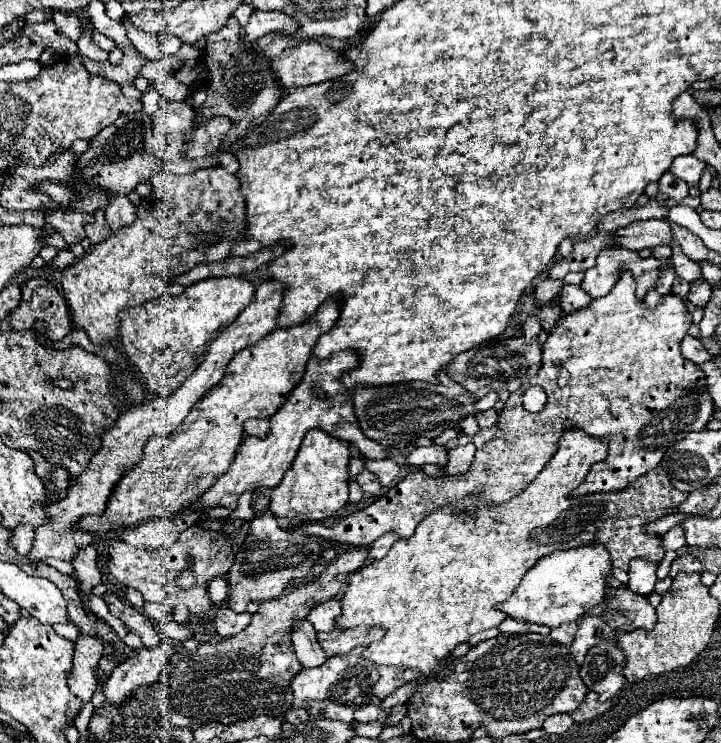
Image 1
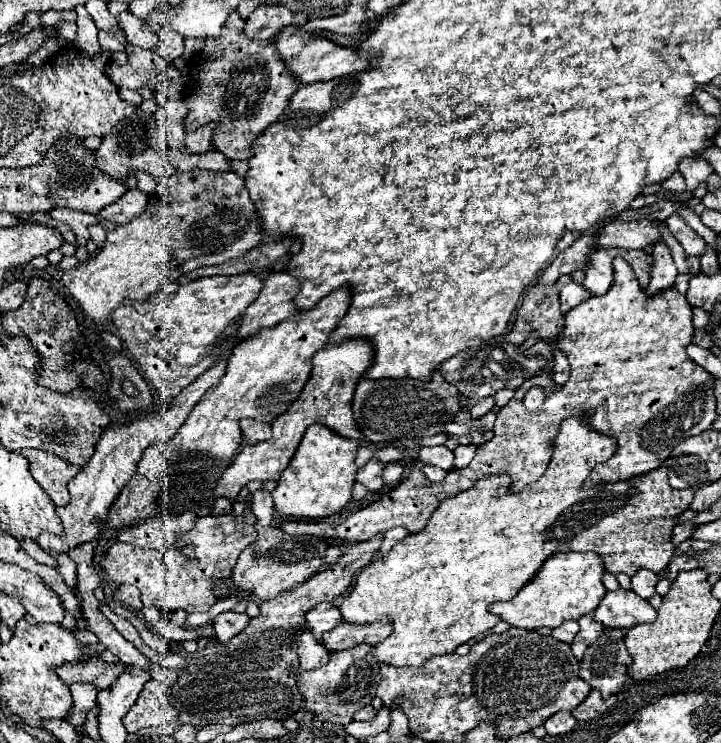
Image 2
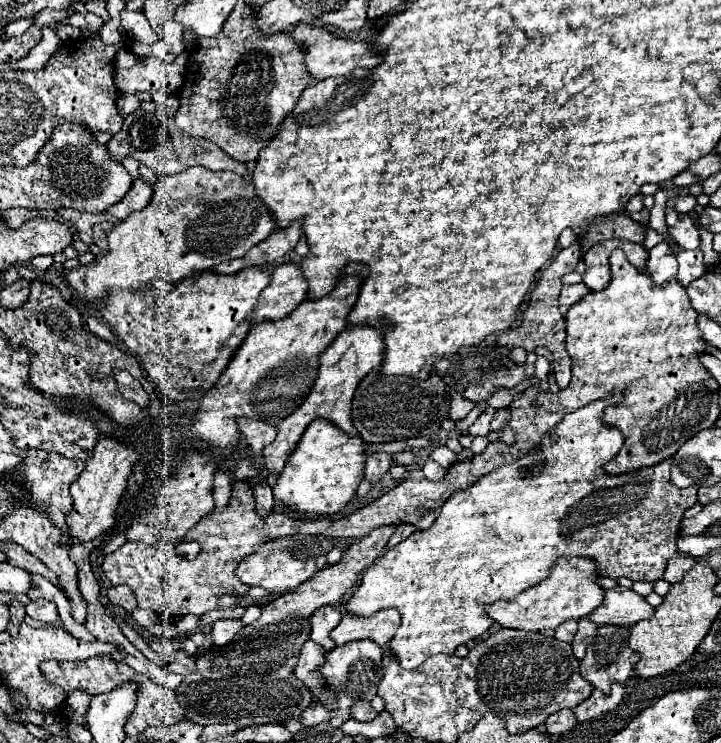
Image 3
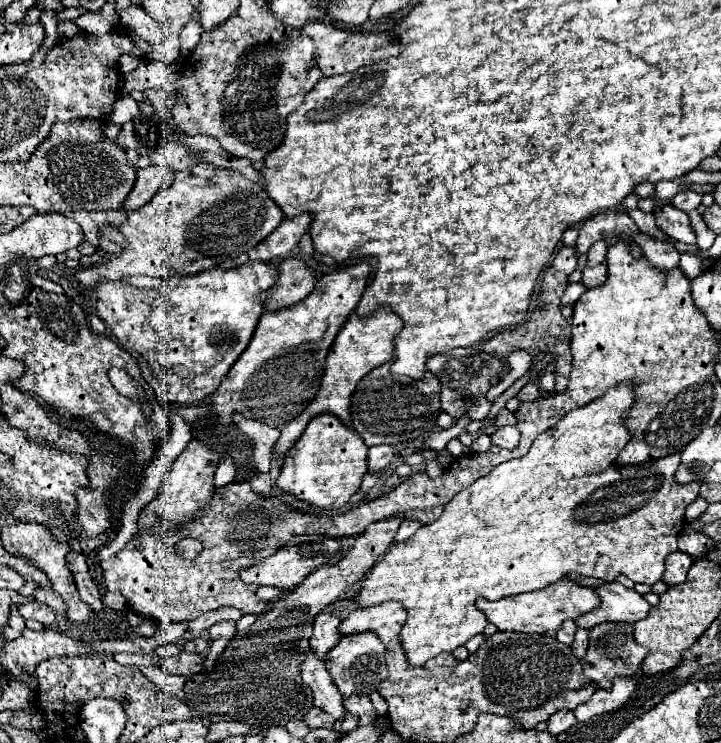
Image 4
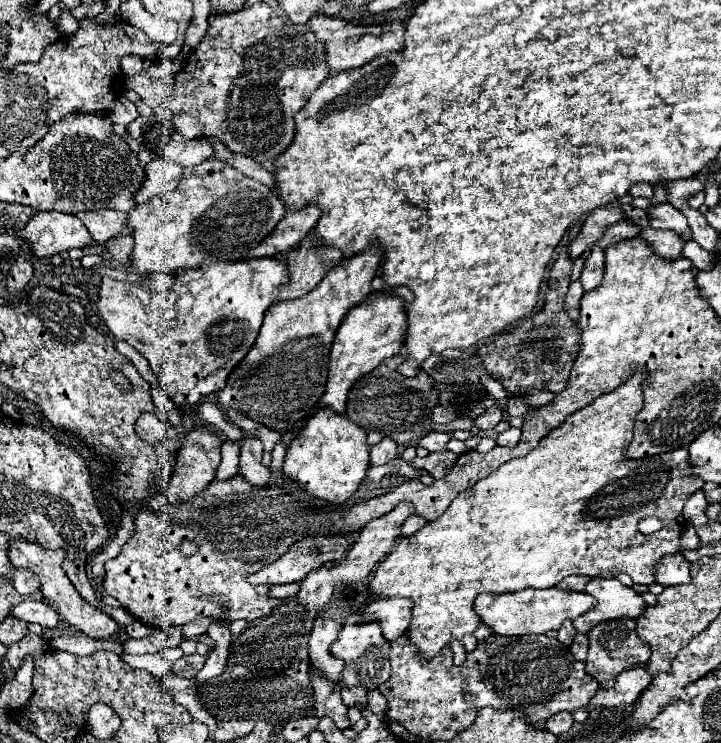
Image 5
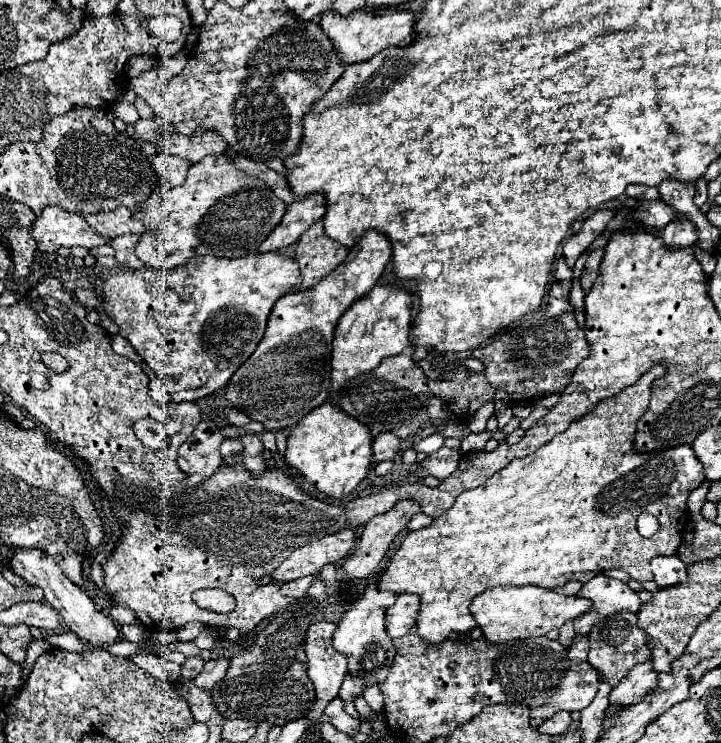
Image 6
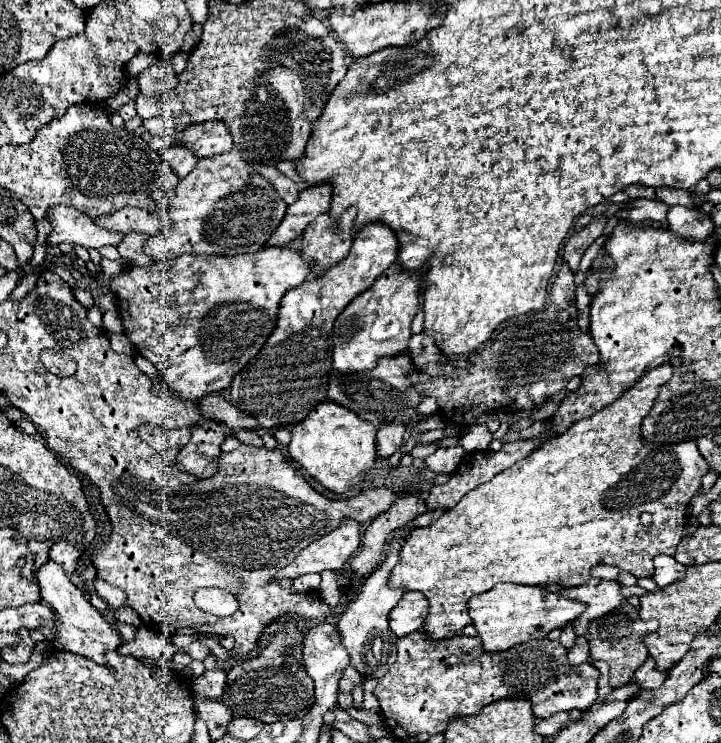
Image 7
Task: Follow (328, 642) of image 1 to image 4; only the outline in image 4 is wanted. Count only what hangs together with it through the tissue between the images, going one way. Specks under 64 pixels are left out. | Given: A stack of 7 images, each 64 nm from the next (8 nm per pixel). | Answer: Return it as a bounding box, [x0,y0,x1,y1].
[340,602,406,644]

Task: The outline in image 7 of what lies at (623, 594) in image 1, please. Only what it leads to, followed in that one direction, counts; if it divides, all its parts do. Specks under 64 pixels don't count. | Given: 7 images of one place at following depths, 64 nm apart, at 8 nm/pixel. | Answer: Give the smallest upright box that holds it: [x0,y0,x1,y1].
[560,578,640,636]

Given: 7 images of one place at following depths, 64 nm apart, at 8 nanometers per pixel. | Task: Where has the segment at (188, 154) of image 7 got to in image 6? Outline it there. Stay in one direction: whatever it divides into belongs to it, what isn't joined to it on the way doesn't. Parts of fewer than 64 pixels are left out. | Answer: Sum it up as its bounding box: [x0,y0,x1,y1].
[154,152,192,188]

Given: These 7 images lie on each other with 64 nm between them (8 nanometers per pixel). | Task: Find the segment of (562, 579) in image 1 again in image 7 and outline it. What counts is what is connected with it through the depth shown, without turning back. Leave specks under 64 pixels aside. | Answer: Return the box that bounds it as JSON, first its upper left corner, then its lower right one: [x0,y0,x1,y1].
[468,584,586,652]

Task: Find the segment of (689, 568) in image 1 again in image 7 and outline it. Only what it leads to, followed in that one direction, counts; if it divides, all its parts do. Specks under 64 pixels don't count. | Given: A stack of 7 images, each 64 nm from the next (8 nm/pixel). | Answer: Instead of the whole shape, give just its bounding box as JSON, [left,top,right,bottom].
[654,556,686,588]

